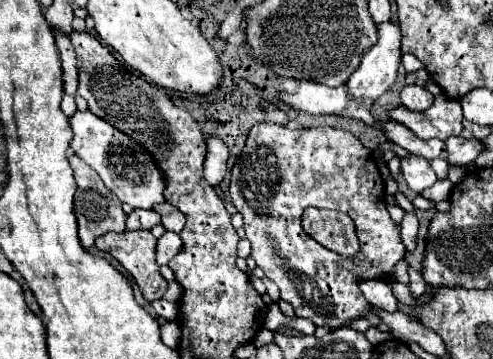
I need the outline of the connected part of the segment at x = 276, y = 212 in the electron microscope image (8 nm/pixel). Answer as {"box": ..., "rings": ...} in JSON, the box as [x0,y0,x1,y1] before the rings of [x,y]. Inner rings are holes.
{"box":[230,124,406,328],"rings":[[[256,124],[252,126],[250,134],[248,134],[248,140],[246,140],[246,146],[242,150],[242,154],[238,156],[234,168],[232,168],[232,178],[230,178],[230,198],[232,198],[232,204],[236,206],[236,210],[244,216],[244,230],[246,230],[246,238],[252,242],[252,258],[256,260],[256,266],[262,268],[262,272],[280,288],[280,298],[286,300],[288,304],[292,304],[296,316],[300,318],[308,318],[312,320],[316,326],[328,326],[328,328],[340,328],[344,326],[348,320],[352,318],[362,318],[364,314],[368,314],[368,302],[366,298],[362,296],[356,280],[358,278],[382,278],[382,280],[390,280],[392,276],[392,268],[398,260],[404,258],[404,252],[406,252],[406,246],[400,238],[400,224],[396,224],[388,210],[386,210],[386,198],[384,198],[384,180],[382,180],[382,174],[378,170],[378,164],[376,164],[376,158],[374,158],[374,152],[370,152],[352,132],[346,132],[346,130],[336,130],[336,128],[288,128],[284,124]],[[308,206],[316,206],[316,208],[330,208],[330,210],[338,210],[338,212],[346,212],[354,222],[356,222],[356,234],[360,238],[360,254],[356,254],[354,258],[344,258],[336,252],[327,249],[326,247],[318,244],[314,239],[310,238],[302,226],[300,226],[300,216],[304,212],[304,208]]]}

